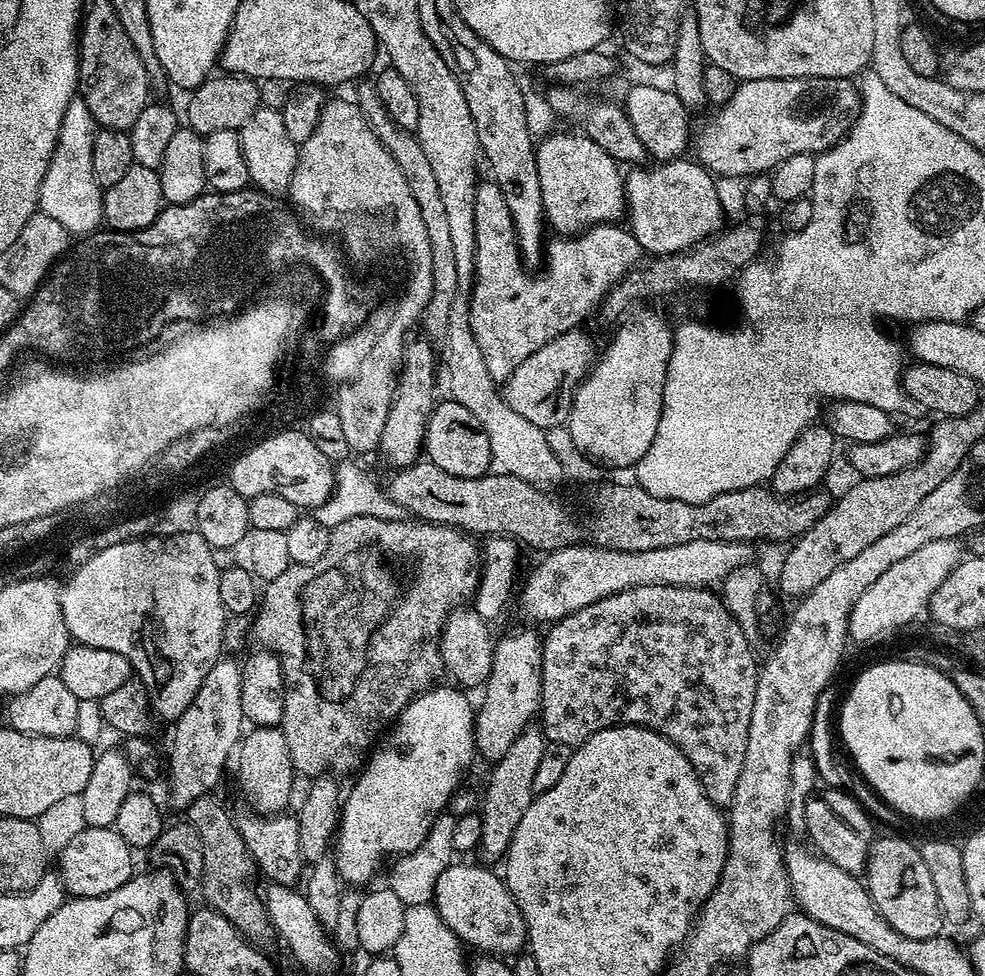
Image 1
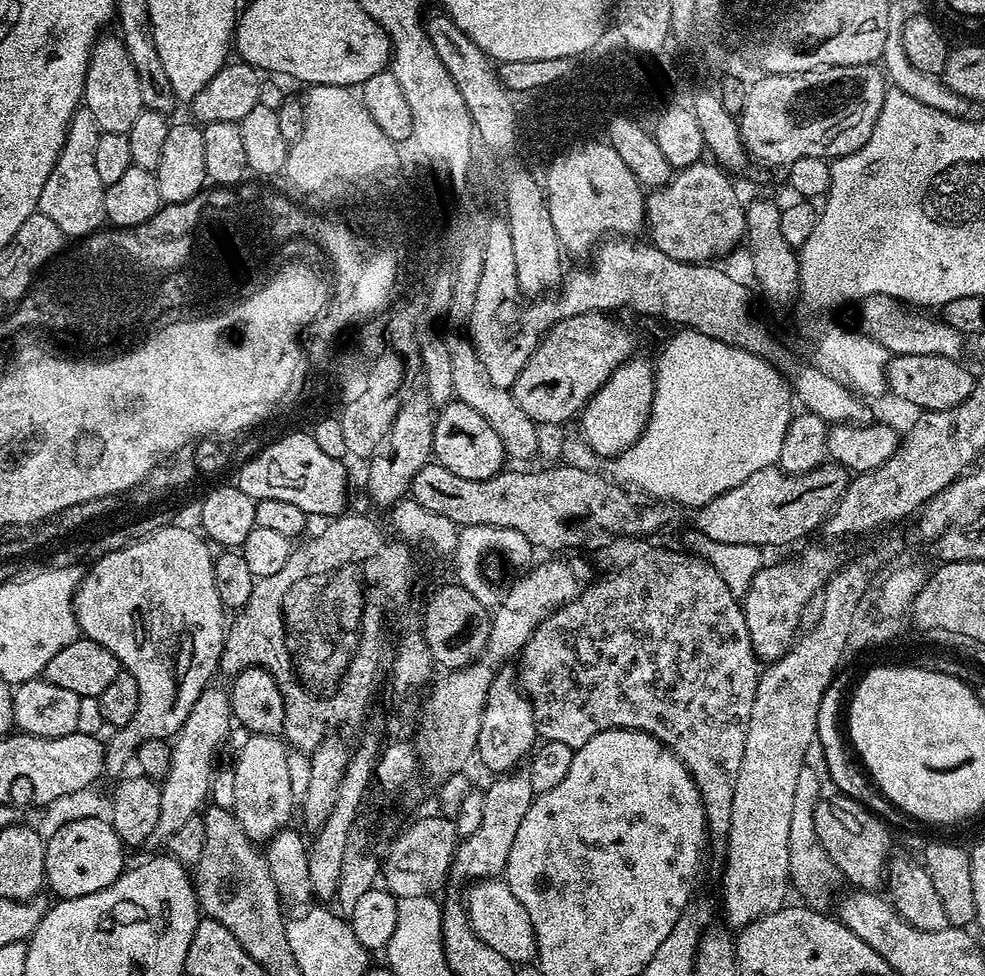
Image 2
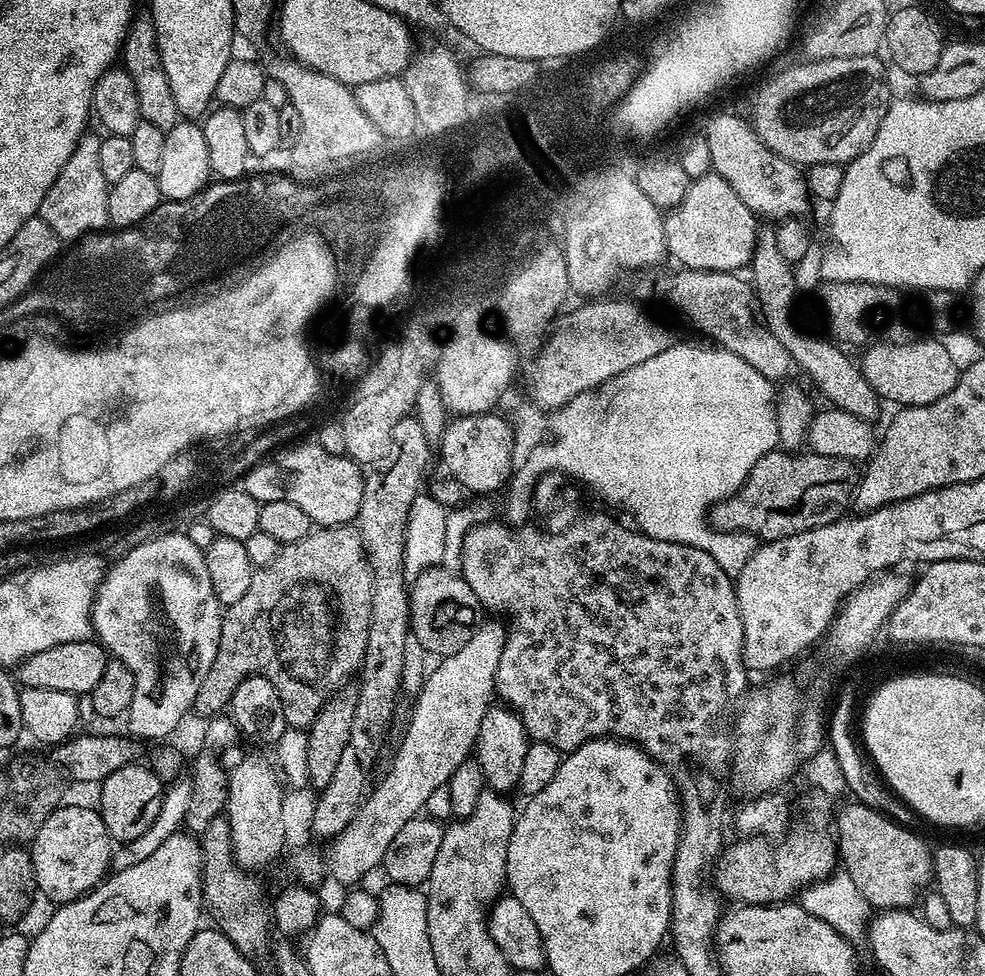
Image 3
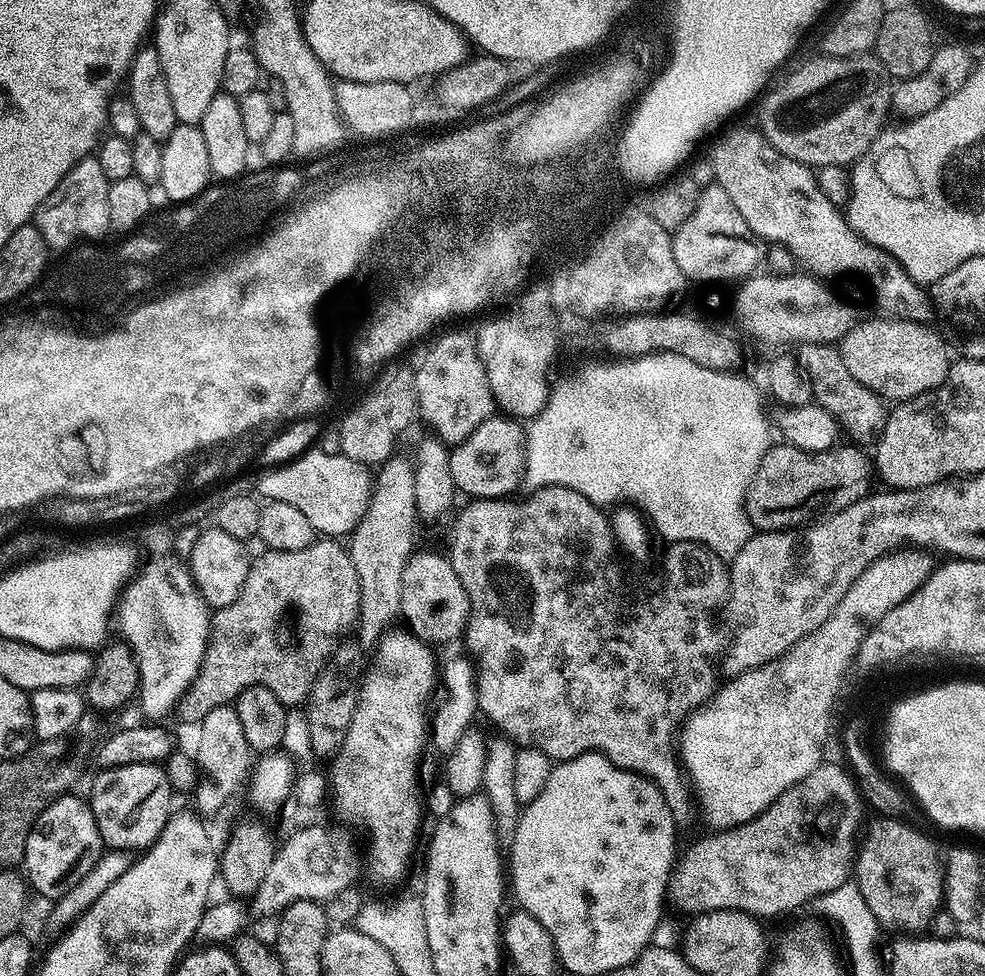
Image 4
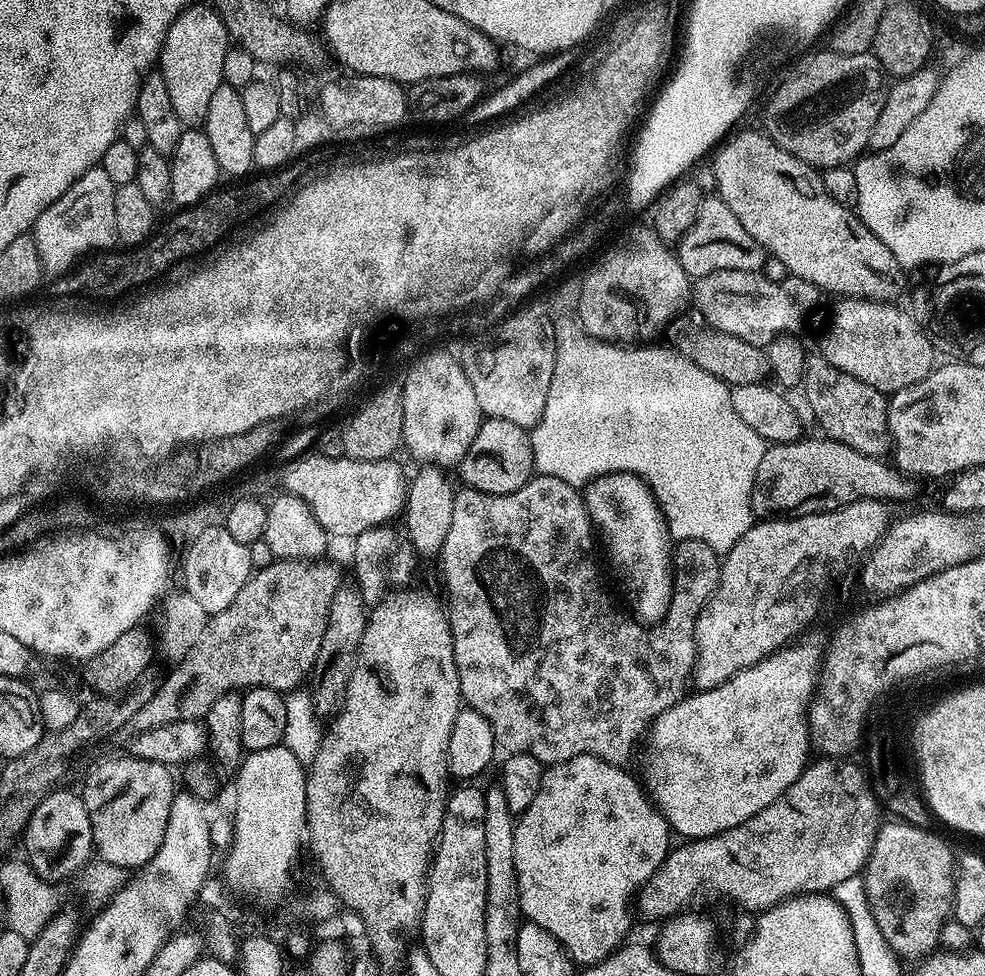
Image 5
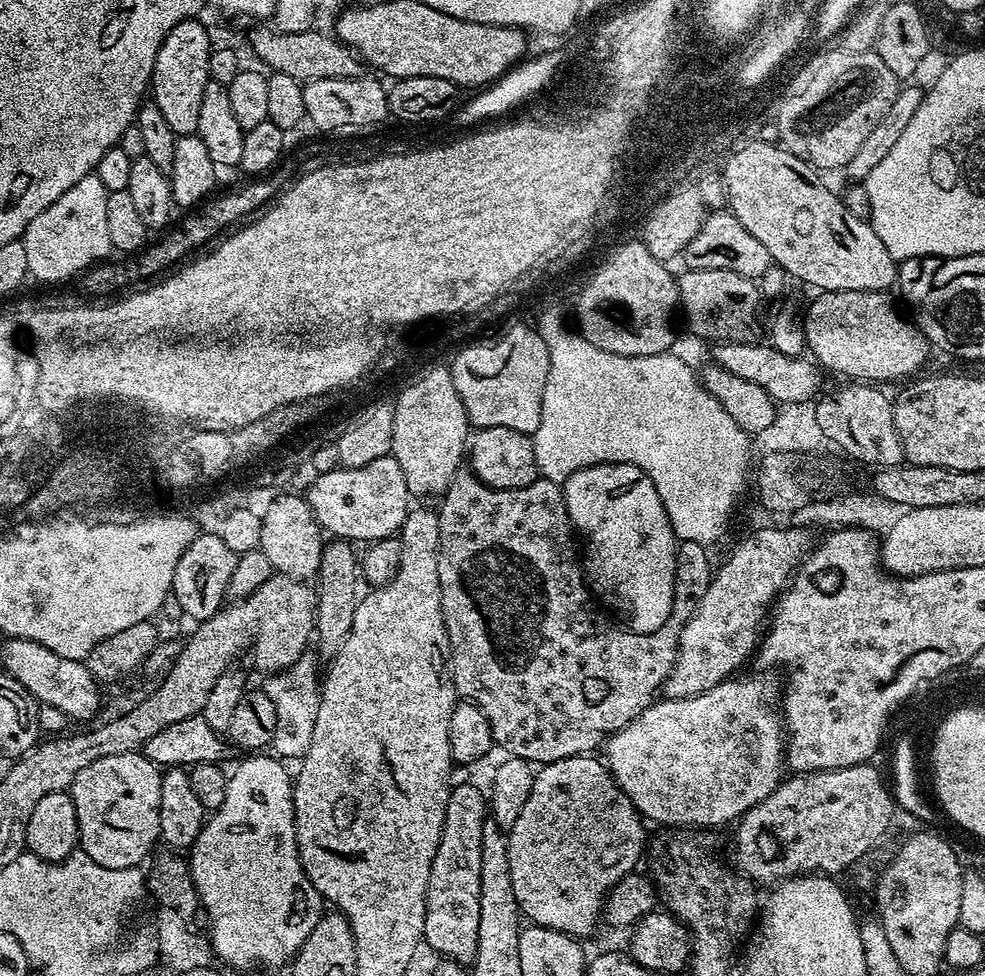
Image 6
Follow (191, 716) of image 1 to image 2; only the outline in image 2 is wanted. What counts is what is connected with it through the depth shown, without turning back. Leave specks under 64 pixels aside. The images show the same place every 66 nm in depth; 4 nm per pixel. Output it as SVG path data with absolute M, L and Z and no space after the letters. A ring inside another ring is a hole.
M209 686L195 702L190 717L175 737L172 744L170 771L160 784L157 825L147 836L147 847L156 848L167 843L183 823L199 815L207 803L206 796L212 782L212 764L218 746L225 740L232 727L231 707L227 691Z

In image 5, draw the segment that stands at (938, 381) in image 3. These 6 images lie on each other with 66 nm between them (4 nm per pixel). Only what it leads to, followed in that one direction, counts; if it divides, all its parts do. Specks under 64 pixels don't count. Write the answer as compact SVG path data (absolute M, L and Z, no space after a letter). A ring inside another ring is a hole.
M844 298L832 312L832 325L824 336L824 359L838 370L891 394L922 382L937 367L932 340L908 312L890 302Z

